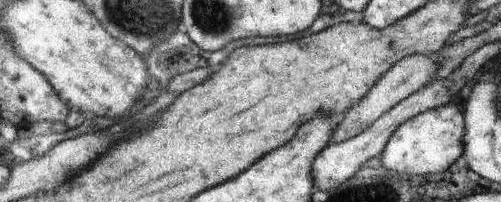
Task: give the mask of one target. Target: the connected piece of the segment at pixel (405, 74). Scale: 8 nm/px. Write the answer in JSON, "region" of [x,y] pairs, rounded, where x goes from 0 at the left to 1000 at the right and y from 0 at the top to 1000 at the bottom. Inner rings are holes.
{"region":[[[876,267],[866,287],[858,272],[820,272],[790,307],[762,381],[754,411],[717,500],[715,520],[699,535],[683,584],[683,599],[663,649],[663,678],[655,718],[679,708],[723,658],[739,629],[750,589],[762,579],[776,540],[792,510],[810,490],[816,470],[830,460],[840,431],[856,416],[862,381],[870,371],[878,312]]]}

